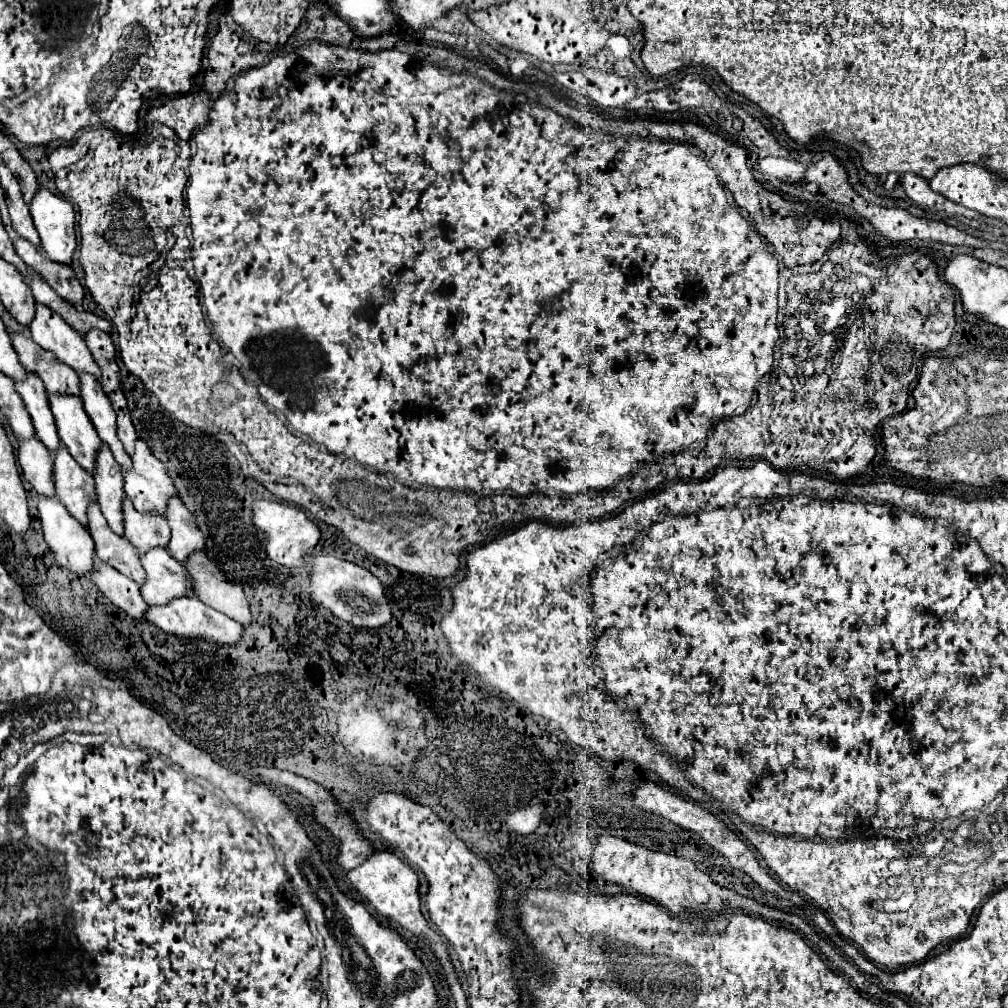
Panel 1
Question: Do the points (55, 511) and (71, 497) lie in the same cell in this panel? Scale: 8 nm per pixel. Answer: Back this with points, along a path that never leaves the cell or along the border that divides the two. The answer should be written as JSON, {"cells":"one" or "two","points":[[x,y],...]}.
{"cells":"two","points":[[56,498],[63,503],[63,506],[67,508],[69,514],[73,518],[75,518],[75,520],[78,520],[86,529],[88,529]]}

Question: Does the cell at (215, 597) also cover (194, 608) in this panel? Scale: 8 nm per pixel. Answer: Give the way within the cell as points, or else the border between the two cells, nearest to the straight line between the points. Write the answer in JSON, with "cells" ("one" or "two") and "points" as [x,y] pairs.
{"cells":"two","points":[[196,595],[207,606],[226,614],[229,618],[237,620],[237,622],[244,625]]}

